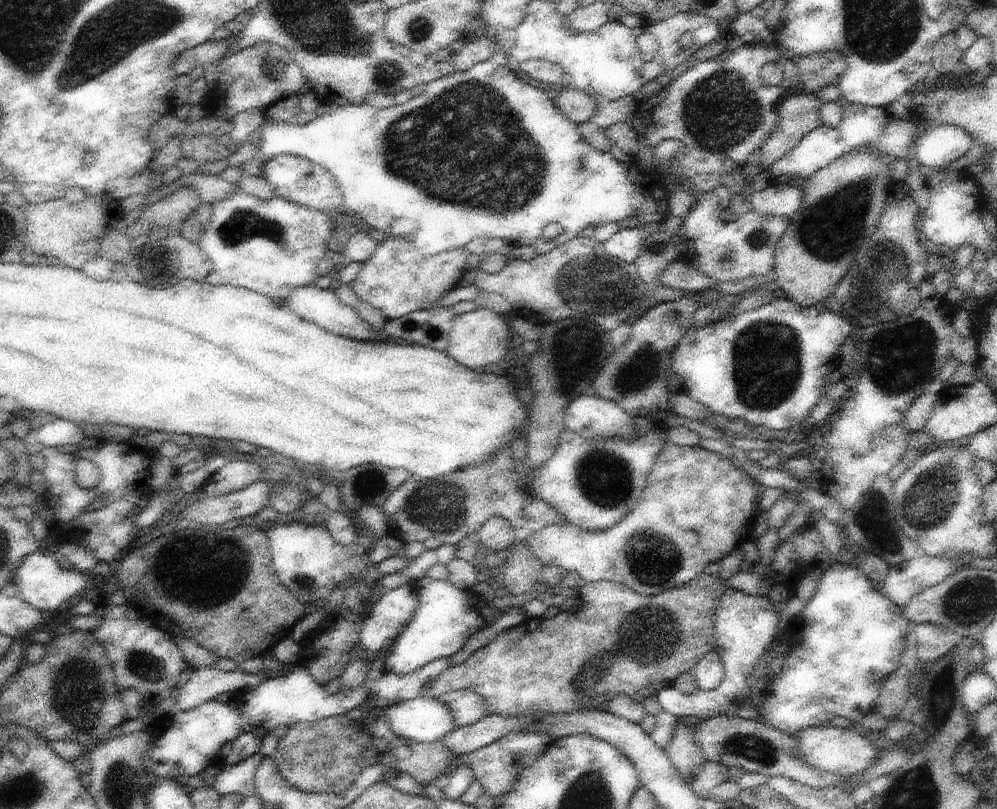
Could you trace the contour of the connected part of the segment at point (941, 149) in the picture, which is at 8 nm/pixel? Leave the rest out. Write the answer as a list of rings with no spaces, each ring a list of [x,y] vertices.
[[[953,122],[942,126],[932,124],[917,138],[914,156],[918,166],[946,171],[954,160],[966,155],[975,145],[979,145],[979,141],[962,126]]]

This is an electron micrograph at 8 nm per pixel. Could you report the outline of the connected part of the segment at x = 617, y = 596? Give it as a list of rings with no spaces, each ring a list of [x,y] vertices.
[[[706,572],[695,576],[690,582],[684,584],[684,586],[660,592],[660,594],[656,596],[638,594],[638,592],[634,592],[631,588],[620,584],[620,582],[610,580],[588,581],[584,586],[581,586],[581,591],[576,595],[576,604],[574,604],[573,608],[560,611],[550,619],[546,619],[542,616],[527,616],[523,622],[500,632],[491,642],[473,652],[469,657],[458,660],[458,662],[448,668],[440,678],[430,680],[430,684],[426,684],[426,688],[424,688],[422,694],[424,694],[424,697],[438,698],[440,694],[446,694],[446,692],[452,690],[472,690],[472,692],[480,694],[480,698],[484,698],[484,702],[486,702],[486,706],[488,706],[488,710],[486,710],[488,716],[491,714],[500,714],[500,716],[558,714],[558,712],[560,712],[560,714],[568,714],[568,712],[572,712],[572,710],[584,710],[584,708],[608,712],[608,710],[604,708],[604,704],[606,704],[608,700],[612,700],[614,696],[624,695],[632,698],[654,696],[657,692],[660,692],[660,690],[672,687],[672,684],[674,684],[674,681],[680,674],[692,670],[698,662],[705,657],[705,654],[708,654],[711,650],[715,650],[717,640],[715,636],[714,614],[721,596],[728,587],[729,584],[727,580],[723,580],[713,574],[706,574]]]

